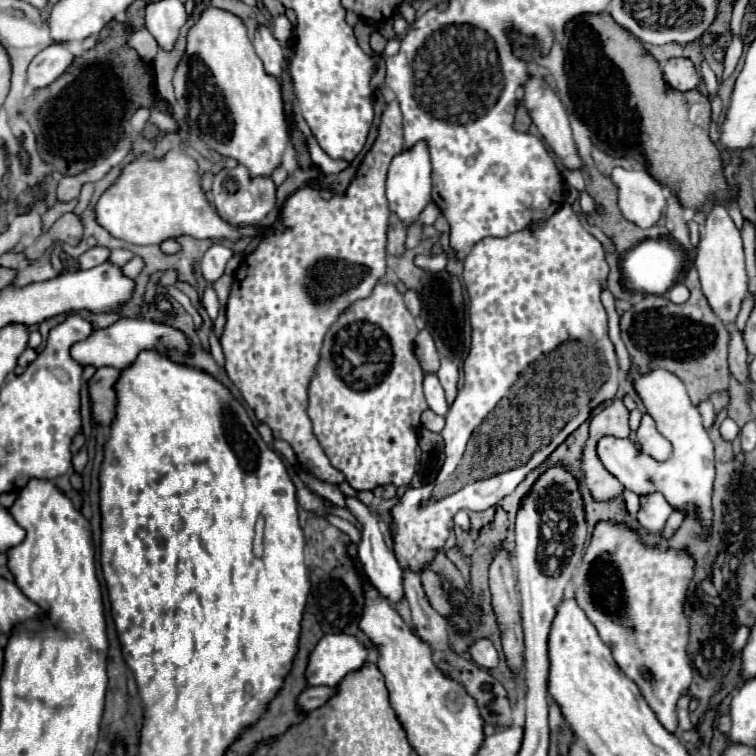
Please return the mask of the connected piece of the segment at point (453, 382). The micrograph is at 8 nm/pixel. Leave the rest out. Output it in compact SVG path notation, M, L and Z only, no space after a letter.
M441 357L441 367L437 371L437 377L445 389L445 395L447 395L447 401L453 403L455 395L457 395L457 377L459 377L459 369L457 365L453 363L451 357Z

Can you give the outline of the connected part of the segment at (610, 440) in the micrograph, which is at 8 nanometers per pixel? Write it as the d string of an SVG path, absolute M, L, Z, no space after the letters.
M655 369L647 375L637 375L633 383L643 405L647 407L647 413L651 413L653 419L657 421L661 435L665 435L673 445L673 453L667 461L659 463L647 454L644 457L628 438L603 437L597 443L597 455L605 465L605 469L611 475L615 475L625 489L637 493L639 497L651 493L663 493L667 503L675 511L689 513L689 509L693 509L693 517L701 523L705 539L711 535L711 525L713 525L711 493L715 481L715 457L713 457L713 443L701 423L701 415L697 407L691 403L685 385L665 369Z

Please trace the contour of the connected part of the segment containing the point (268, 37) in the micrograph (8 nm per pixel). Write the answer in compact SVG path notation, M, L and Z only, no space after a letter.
M259 25L255 29L255 39L253 39L253 47L259 55L259 59L265 65L265 71L269 75L279 77L283 71L283 47L281 43L273 37L273 31L267 25Z

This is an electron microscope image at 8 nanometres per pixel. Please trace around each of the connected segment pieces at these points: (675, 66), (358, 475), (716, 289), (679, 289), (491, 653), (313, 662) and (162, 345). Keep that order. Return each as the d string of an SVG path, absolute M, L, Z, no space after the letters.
M683 57L669 59L663 67L663 75L665 75L665 81L677 91L695 89L699 83L697 69L693 67L693 63L689 59L683 59Z
M379 283L371 297L361 299L345 311L327 331L317 373L309 385L309 417L315 425L315 435L325 449L331 465L337 467L353 489L375 489L381 485L409 485L417 469L419 447L419 417L427 409L423 395L423 369L413 351L417 327L407 311L401 293L395 285Z
M715 203L707 211L705 219L705 231L699 243L699 253L695 267L699 271L703 295L707 297L713 313L723 321L723 323L735 323L735 317L741 309L741 303L747 295L747 273L745 273L745 259L743 259L743 243L741 243L741 233L733 225L727 209L719 203Z
M677 283L677 285L673 285L673 287L667 291L667 297L669 297L673 303L685 303L687 297L689 297L689 289L687 289L683 283Z
M477 639L469 645L467 653L471 655L471 659L479 665L479 667L485 667L485 669L491 669L491 667L497 667L499 663L499 653L495 649L495 645L489 641L489 639Z
M325 635L309 657L309 685L339 685L347 673L359 671L369 657L369 649L351 635Z
M119 319L117 323L97 329L87 341L75 343L71 347L71 355L75 361L83 365L95 365L95 367L117 367L117 369L127 369L133 365L137 355L141 351L177 351L181 355L191 355L193 353L193 343L191 339L177 329L175 325L169 323L155 323L155 321L141 321L141 319Z

